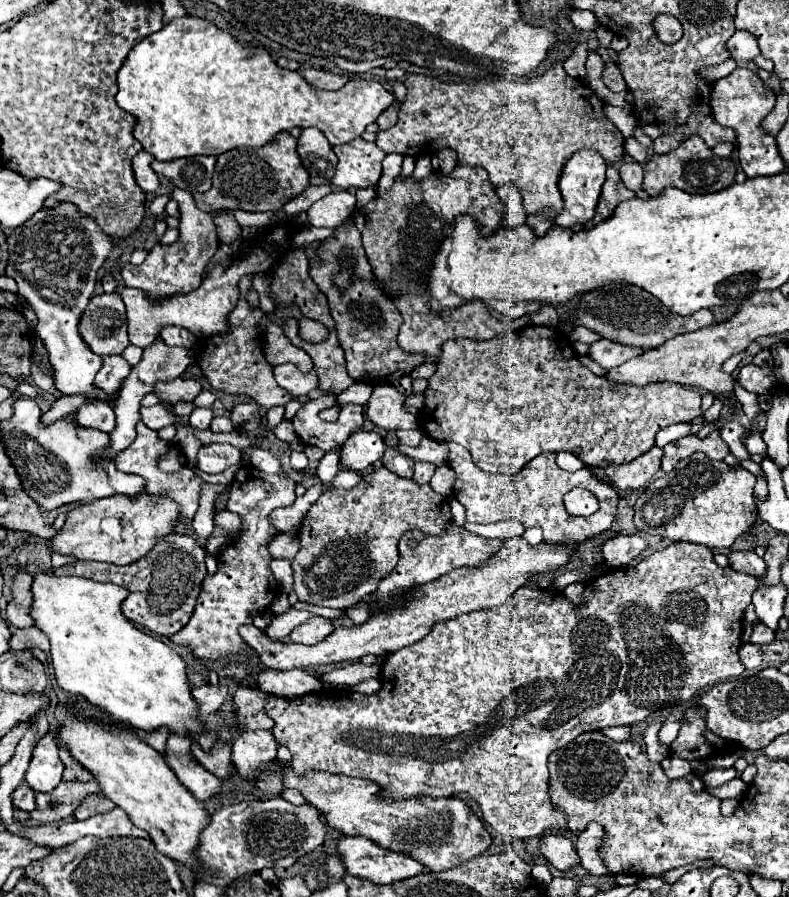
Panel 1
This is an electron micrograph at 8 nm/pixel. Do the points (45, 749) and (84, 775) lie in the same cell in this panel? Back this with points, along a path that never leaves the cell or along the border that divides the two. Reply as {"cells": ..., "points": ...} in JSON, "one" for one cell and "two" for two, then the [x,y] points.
{"cells":"two","points":[[60,747],[59,757],[65,766],[64,773],[62,774],[63,781]]}

